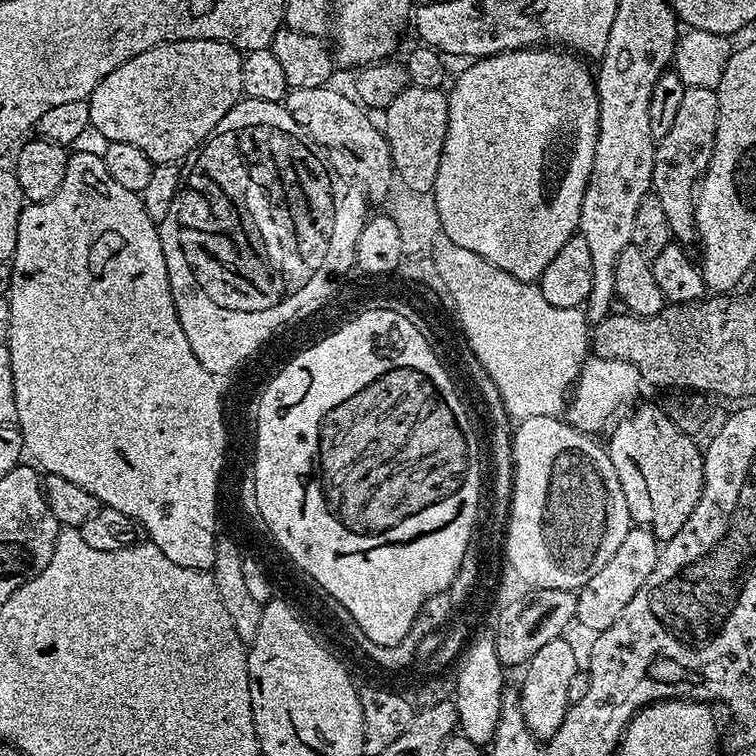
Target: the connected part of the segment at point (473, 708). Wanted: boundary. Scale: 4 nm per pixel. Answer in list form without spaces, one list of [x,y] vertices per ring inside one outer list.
[[[489,631],[478,636],[464,648],[462,659],[459,661],[460,669],[456,672],[454,703],[460,719],[459,735],[470,738],[470,742],[475,744],[488,746],[491,745],[494,734],[498,730],[500,707],[504,705],[506,669],[498,658],[495,635]]]

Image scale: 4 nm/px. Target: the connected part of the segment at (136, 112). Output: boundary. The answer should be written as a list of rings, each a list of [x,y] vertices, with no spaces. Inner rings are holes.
[[[175,40],[134,54],[118,70],[110,70],[88,95],[90,125],[106,134],[110,142],[130,142],[138,146],[153,164],[175,164],[183,161],[202,141],[212,135],[214,126],[244,96],[240,49],[221,40]]]

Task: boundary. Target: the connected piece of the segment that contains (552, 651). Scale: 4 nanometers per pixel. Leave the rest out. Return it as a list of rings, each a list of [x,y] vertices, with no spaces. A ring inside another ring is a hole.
[[[568,638],[554,642],[546,642],[534,658],[530,658],[524,672],[524,685],[518,688],[522,718],[526,718],[526,726],[536,735],[537,740],[547,742],[562,726],[562,718],[566,718],[569,706],[569,685],[574,674],[581,671],[582,664],[576,661],[576,652]]]

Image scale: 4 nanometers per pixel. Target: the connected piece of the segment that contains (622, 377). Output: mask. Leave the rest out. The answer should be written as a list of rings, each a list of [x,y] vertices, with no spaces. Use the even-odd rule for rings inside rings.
[[[594,354],[589,355],[580,367],[580,375],[576,377],[574,391],[567,401],[566,419],[579,432],[597,434],[596,432],[602,431],[604,427],[607,429],[613,423],[614,417],[621,411],[619,408],[623,404],[633,403],[631,400],[635,398],[639,388],[642,388],[640,375],[630,362],[607,360],[598,358]]]

